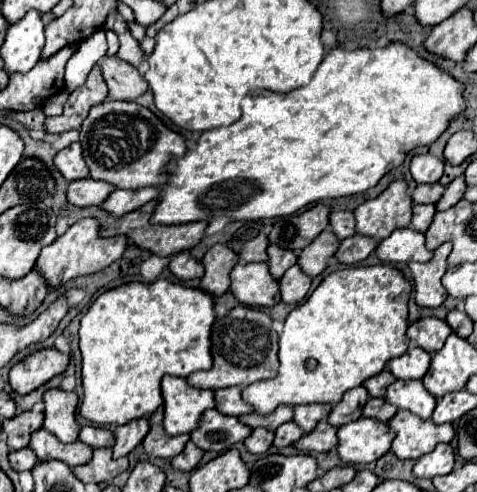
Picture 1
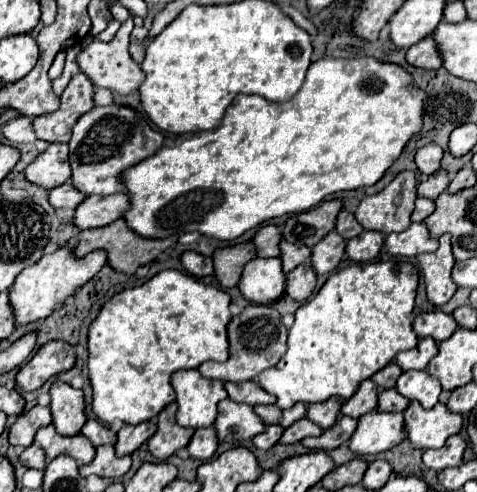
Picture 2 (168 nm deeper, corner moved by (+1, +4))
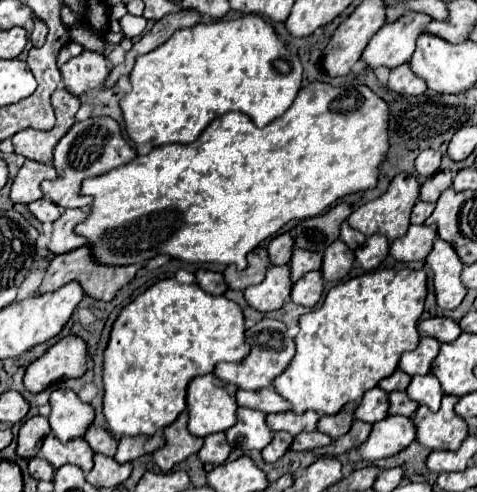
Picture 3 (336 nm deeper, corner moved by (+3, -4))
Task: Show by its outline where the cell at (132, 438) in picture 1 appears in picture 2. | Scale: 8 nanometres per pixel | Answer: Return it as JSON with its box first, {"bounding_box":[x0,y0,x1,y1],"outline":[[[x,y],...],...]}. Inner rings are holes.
{"bounding_box":[115,420,157,456],"outline":[[[147,420],[135,426],[125,424],[119,432],[117,432],[117,444],[115,444],[115,452],[117,456],[125,456],[125,454],[133,454],[143,442],[147,442],[157,430],[157,420]]]}

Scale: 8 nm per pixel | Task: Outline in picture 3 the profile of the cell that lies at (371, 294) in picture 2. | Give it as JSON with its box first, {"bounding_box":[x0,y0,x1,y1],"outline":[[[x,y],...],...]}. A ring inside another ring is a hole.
{"bounding_box":[275,268,427,414],"outline":[[[383,268],[373,270],[363,276],[355,276],[335,284],[321,308],[301,316],[299,326],[301,332],[295,338],[297,354],[289,368],[275,378],[275,390],[293,404],[295,414],[303,414],[305,410],[315,410],[319,414],[335,414],[347,402],[361,402],[363,394],[379,384],[379,380],[387,378],[399,364],[399,358],[405,350],[415,350],[419,344],[417,320],[423,314],[427,296],[427,274],[423,270],[403,268]]]}

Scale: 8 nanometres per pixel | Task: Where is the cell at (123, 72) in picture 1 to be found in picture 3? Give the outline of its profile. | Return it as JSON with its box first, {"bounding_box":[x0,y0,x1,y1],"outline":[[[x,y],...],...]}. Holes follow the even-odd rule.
{"bounding_box":[61,50,113,96],"outline":[[[83,50],[79,56],[69,58],[61,66],[61,76],[65,82],[65,88],[79,96],[85,90],[101,88],[105,78],[109,76],[113,64],[105,56],[99,56],[99,52]]]}

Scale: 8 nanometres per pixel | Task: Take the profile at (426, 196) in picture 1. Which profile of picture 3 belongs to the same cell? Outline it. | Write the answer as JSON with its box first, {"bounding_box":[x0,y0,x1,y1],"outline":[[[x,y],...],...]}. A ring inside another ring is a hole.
{"bounding_box":[421,170,453,202],"outline":[[[441,170],[435,176],[429,176],[425,180],[425,184],[421,186],[421,200],[425,202],[437,202],[437,198],[441,196],[443,190],[447,190],[453,182],[453,174],[451,170]]]}

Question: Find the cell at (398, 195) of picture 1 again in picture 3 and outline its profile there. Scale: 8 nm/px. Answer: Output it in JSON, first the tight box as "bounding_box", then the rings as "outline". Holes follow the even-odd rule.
{"bounding_box":[347,174,419,240],"outline":[[[397,174],[391,180],[391,184],[389,184],[389,188],[387,188],[387,192],[383,196],[379,196],[377,200],[367,202],[361,208],[357,208],[347,218],[347,222],[349,222],[351,228],[363,232],[365,236],[383,234],[389,240],[401,238],[407,232],[407,228],[409,228],[409,216],[411,216],[411,210],[413,210],[417,198],[419,198],[419,182],[417,182],[417,178],[413,174]]]}

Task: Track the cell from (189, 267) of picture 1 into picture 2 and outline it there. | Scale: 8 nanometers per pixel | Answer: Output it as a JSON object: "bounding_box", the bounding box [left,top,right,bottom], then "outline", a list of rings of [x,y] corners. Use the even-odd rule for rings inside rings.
{"bounding_box":[181,250,213,278],"outline":[[[191,250],[183,252],[181,254],[181,264],[183,264],[183,270],[187,274],[191,274],[191,276],[199,276],[201,278],[201,276],[213,274],[213,262],[211,262],[211,258],[201,256],[199,252],[191,252]]]}

